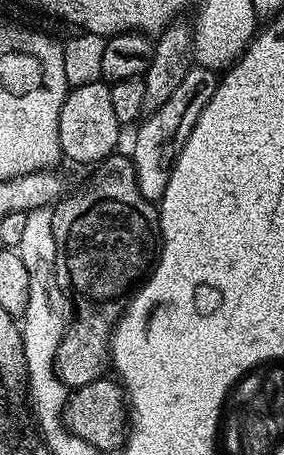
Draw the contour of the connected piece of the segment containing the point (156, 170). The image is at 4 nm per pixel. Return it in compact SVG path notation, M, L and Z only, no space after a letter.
M190 67L183 82L179 82L177 89L171 93L171 98L167 98L163 106L148 113L136 125L137 133L133 136L131 159L143 198L157 202L167 190L173 163L177 161L177 155L183 150L187 138L191 138L191 130L195 130L195 122L199 122L199 114L203 114L203 106L211 102L211 94L215 94L218 79L218 73L214 69Z

